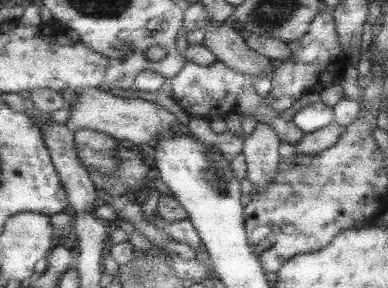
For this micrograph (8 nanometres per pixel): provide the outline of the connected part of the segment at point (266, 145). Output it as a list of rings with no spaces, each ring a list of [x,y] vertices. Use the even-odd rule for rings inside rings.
[[[258,123],[252,134],[246,135],[242,155],[249,182],[254,188],[266,188],[278,172],[281,139],[264,123]]]

